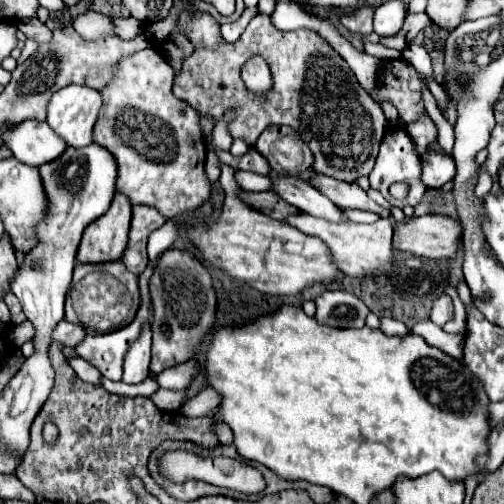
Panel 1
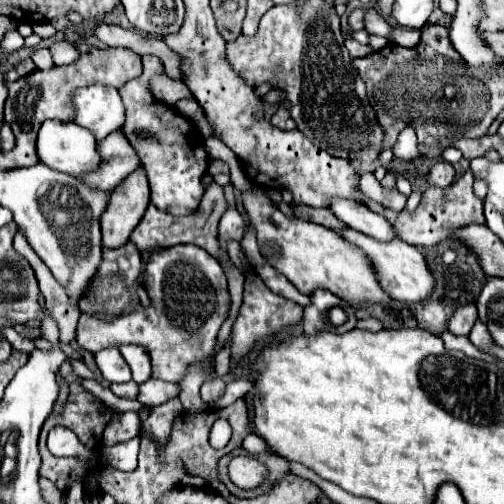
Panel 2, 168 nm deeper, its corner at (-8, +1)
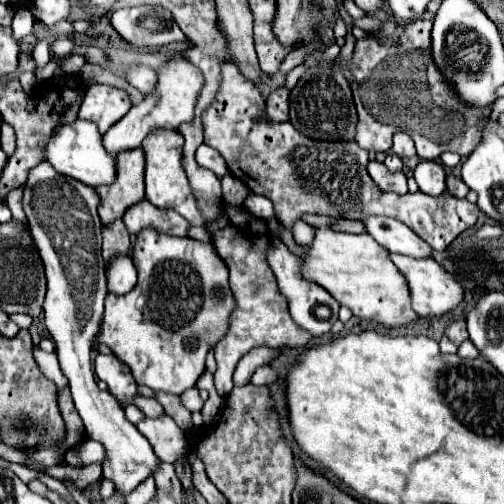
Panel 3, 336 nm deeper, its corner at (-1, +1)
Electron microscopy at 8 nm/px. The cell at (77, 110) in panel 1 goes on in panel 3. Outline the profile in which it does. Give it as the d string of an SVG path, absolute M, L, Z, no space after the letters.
M93 84L89 92L85 92L85 100L79 108L81 120L93 120L101 134L109 130L115 122L119 122L131 108L131 100L125 90L105 86L105 84Z

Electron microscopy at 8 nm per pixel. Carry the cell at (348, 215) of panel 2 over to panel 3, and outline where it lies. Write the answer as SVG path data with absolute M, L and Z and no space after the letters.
M367 216L361 220L367 234L371 234L383 248L407 256L431 256L429 244L425 244L417 234L405 224L389 216Z

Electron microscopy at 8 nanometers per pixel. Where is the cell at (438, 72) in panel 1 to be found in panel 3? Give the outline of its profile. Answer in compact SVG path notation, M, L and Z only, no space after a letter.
M419 18L419 20L415 20L413 24L403 24L403 26L401 26L401 24L395 24L395 22L385 22L379 32L369 34L369 36L363 38L363 40L357 40L355 52L353 52L353 58L351 58L351 64L341 62L339 58L337 58L335 62L337 62L343 70L349 70L351 76L353 76L353 80L351 80L351 90L353 90L353 98L355 98L355 106L357 106L357 114L359 114L357 144L359 144L363 150L367 150L367 152L371 152L371 150L373 150L373 152L389 152L389 150L391 150L391 138L393 138L395 132L409 132L409 134L413 136L413 140L417 142L417 144L415 144L417 156L419 156L421 160L437 160L439 154L441 154L441 152L447 152L447 150L449 150L449 152L457 152L457 154L461 154L461 156L469 156L469 154L475 150L475 146L479 144L479 140L481 140L481 124L483 124L483 120L491 114L491 108L475 108L475 106L465 104L465 102L457 96L453 84L451 84L451 82L443 76L443 72L437 68L437 64L433 62L433 54L431 54L431 20Z

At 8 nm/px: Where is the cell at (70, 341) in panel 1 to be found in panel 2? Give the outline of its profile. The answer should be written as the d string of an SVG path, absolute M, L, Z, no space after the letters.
M194 244L158 248L146 262L142 282L150 296L152 310L134 310L112 322L82 314L76 332L78 346L96 354L110 346L138 344L150 356L152 378L174 384L180 384L194 364L212 368L208 362L214 358L216 334L230 310L228 284L218 260Z

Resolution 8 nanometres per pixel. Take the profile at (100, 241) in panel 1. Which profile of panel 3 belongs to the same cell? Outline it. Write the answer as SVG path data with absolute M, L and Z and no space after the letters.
M141 148L123 152L123 156L117 158L117 176L113 184L95 188L97 194L101 196L101 204L97 210L103 226L121 220L123 212L127 212L129 206L137 204L139 200L145 200L143 170L145 170L145 158Z

